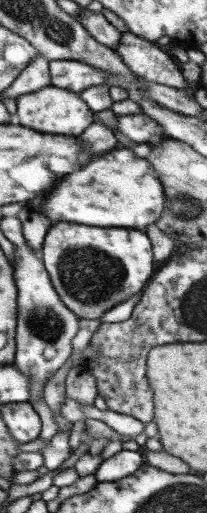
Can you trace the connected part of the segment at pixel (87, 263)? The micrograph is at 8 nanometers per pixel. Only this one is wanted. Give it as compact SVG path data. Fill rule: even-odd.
M76 223L52 225L44 237L40 258L60 301L82 319L99 319L116 304L140 291L156 265L151 243L144 233L136 229L102 229Z

